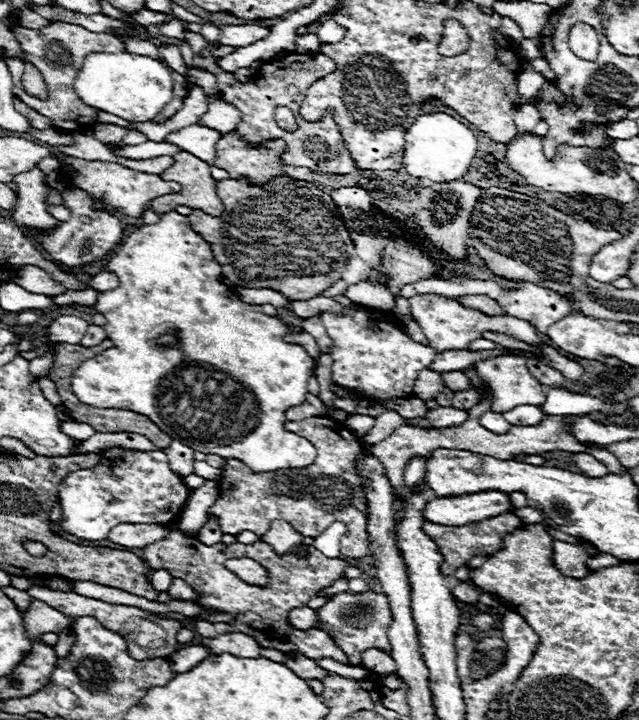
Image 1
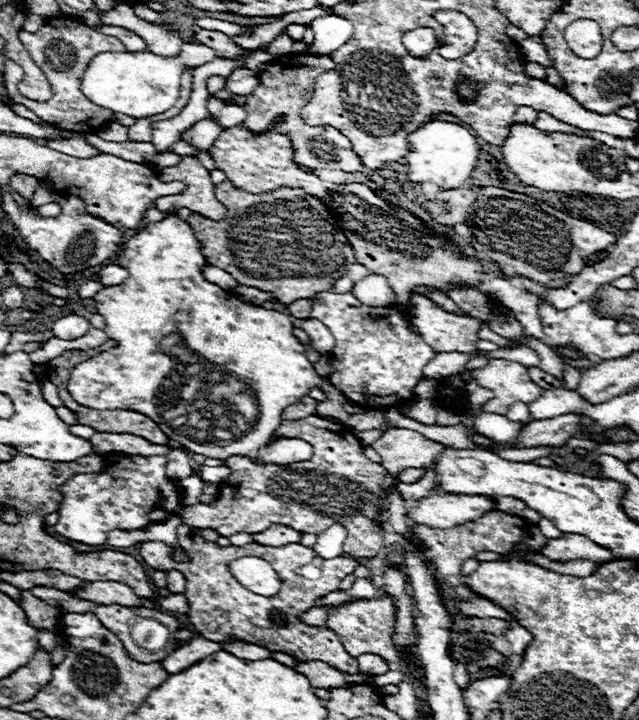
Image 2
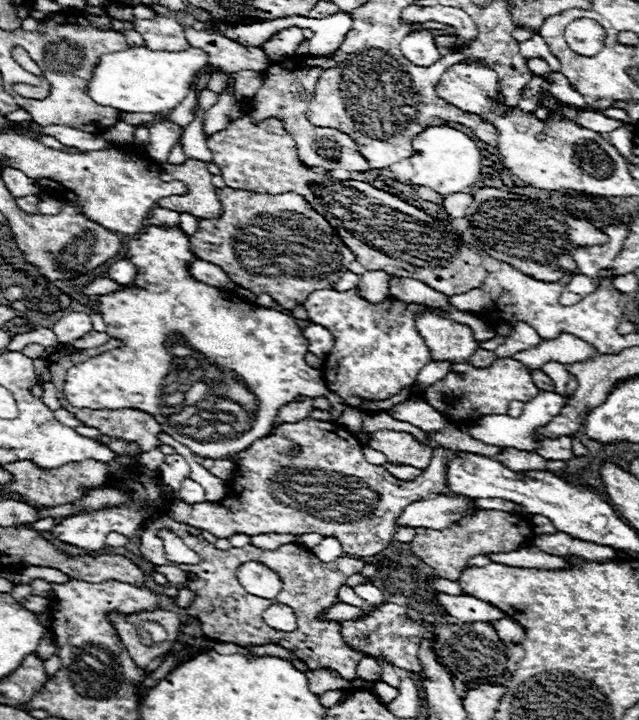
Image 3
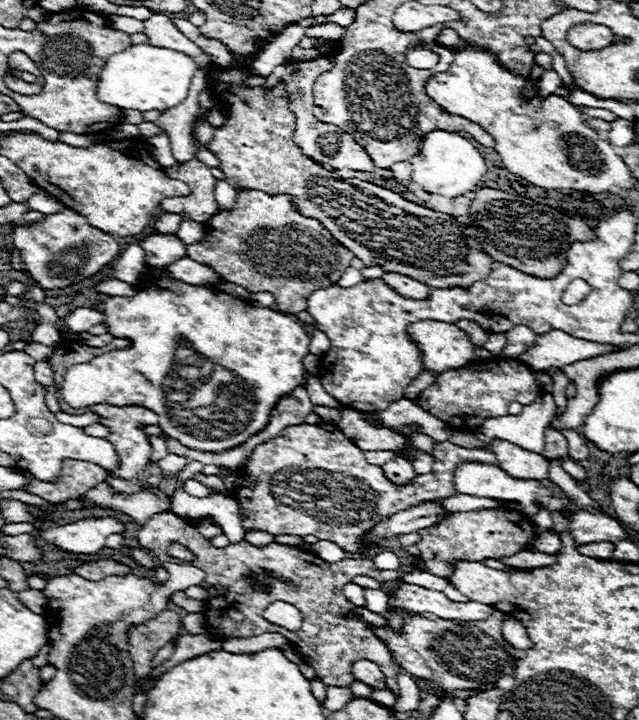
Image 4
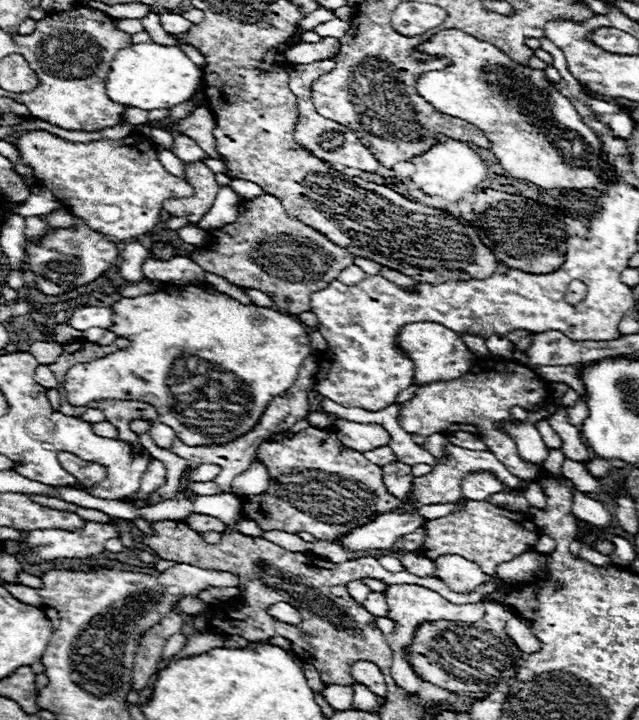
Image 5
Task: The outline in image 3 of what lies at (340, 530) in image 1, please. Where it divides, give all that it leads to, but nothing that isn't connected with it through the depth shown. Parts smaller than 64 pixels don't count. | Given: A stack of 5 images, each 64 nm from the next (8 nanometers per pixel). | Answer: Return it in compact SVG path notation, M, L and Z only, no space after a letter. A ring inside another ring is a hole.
M323 537L311 551L323 562L331 562L343 555L340 542L335 537Z

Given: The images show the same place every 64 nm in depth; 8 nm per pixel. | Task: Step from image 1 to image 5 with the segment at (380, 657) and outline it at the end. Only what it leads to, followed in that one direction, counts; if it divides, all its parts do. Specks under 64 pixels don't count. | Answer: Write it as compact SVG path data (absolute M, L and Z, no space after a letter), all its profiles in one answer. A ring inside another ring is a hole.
M360 660L354 664L352 670L354 682L368 686L376 696L386 696L386 682L384 682L384 674L380 672L380 668L368 660Z

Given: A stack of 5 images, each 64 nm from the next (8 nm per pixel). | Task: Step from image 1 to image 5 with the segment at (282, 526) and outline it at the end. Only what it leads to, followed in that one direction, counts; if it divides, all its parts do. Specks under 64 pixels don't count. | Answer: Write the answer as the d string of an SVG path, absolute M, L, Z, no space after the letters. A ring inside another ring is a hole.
M240 514L238 530L240 530L244 536L250 536L250 538L260 538L260 536L262 536L262 530L258 528L258 524L256 524L256 522L250 522L250 520L244 518L242 514Z

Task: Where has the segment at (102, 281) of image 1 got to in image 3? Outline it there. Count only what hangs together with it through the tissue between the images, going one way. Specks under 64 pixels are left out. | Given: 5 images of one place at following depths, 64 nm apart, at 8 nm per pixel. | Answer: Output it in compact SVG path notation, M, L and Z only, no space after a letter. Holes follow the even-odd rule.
M118 260L108 268L108 278L114 280L116 284L130 284L130 280L134 280L136 276L136 268L134 264L130 264L128 260Z

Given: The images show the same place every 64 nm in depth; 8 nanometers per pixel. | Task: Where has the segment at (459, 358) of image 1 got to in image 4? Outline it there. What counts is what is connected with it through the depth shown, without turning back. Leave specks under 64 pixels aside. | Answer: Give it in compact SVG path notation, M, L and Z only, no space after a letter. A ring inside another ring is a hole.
M558 330L558 332L538 336L536 344L530 350L522 352L518 356L518 360L522 364L526 364L530 370L546 370L548 366L564 368L578 360L590 360L594 356L608 354L612 350L616 352L620 348L580 340L580 338L574 338L574 336ZM422 370L420 374L418 374L418 378L406 388L406 392L404 392L404 398L416 398L424 388L428 388L430 384L434 384L434 380L438 378L438 374L434 374L434 372L428 372L428 370Z

